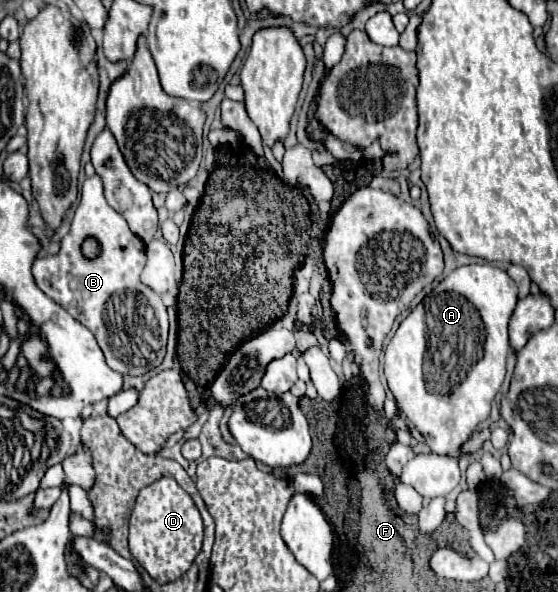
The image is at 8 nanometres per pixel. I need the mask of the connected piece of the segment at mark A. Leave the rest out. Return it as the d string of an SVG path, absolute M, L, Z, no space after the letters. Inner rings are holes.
M489 263L457 267L411 311L389 341L385 349L385 377L389 389L399 403L399 411L423 435L431 451L453 455L459 443L465 443L475 427L489 417L491 403L505 377L505 361L509 355L507 325L515 305L517 285L503 269L491 267Z

